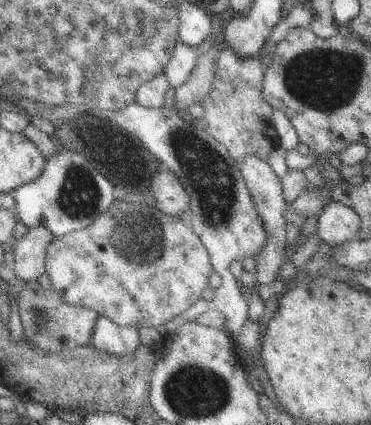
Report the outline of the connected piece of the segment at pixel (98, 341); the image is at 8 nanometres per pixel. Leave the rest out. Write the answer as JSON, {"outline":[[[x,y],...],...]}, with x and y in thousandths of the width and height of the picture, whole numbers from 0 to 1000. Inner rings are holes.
{"outline":[[[267,741],[243,809],[291,833],[334,838],[367,828],[380,807],[372,774],[315,765],[291,746]]]}

